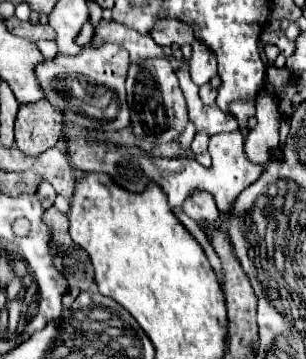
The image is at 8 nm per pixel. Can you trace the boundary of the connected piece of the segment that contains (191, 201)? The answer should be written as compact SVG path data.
M196 191L196 193L192 193L192 195L184 201L182 209L184 209L196 223L218 221L218 215L220 215L218 207L214 205L214 199L212 199L210 193L206 193L206 191Z

